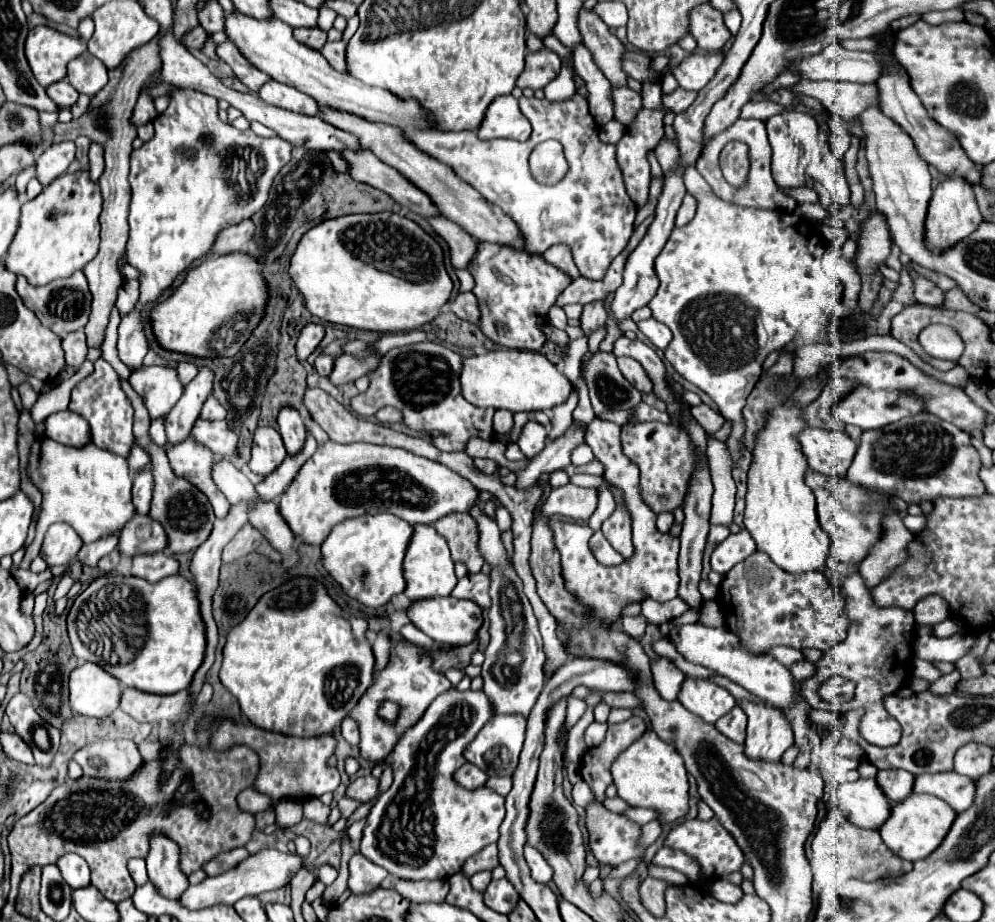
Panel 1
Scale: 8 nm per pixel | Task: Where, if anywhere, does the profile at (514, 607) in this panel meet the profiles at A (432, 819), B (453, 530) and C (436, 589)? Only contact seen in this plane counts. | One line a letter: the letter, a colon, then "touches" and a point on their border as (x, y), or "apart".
A: touches (490, 700)
B: touches (477, 546)
C: apart

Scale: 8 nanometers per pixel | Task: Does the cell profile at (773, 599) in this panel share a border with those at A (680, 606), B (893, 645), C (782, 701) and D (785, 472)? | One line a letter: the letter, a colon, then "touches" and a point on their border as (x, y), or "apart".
A: apart
B: touches (845, 614)
C: touches (742, 642)
D: touches (774, 562)

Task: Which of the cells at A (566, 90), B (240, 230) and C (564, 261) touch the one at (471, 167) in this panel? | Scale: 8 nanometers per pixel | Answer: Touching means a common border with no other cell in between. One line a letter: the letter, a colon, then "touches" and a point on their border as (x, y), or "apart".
A: touches (559, 101)
B: apart
C: touches (570, 253)

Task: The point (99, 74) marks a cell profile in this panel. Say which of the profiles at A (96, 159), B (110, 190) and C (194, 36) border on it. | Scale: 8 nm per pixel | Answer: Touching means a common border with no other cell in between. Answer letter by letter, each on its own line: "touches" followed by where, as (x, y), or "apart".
A: apart
B: touches (104, 86)
C: apart

